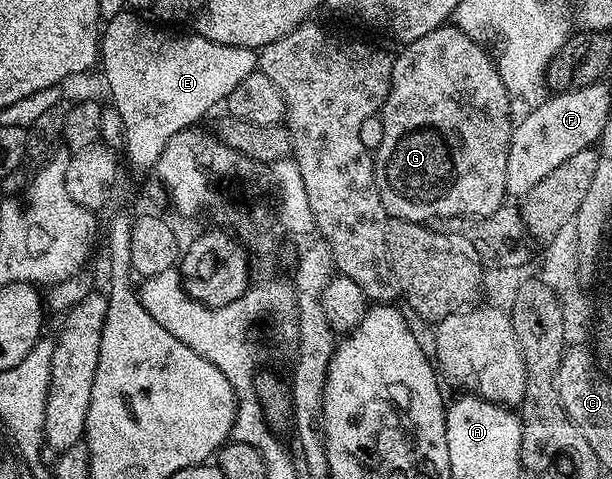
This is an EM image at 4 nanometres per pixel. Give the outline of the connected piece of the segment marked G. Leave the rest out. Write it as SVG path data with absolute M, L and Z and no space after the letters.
M447 22L442 27L432 30L432 34L424 34L424 38L409 41L403 47L406 49L394 56L390 93L380 113L384 136L377 151L373 153L374 181L387 217L395 220L411 220L414 224L426 224L430 219L443 221L446 217L459 212L489 212L501 199L503 163L507 161L512 131L512 119L510 120L512 97L510 89L504 86L504 82L500 78L497 63L492 59L491 53L489 56L478 44L481 43L475 37L469 36L466 32L454 27L453 23Z

